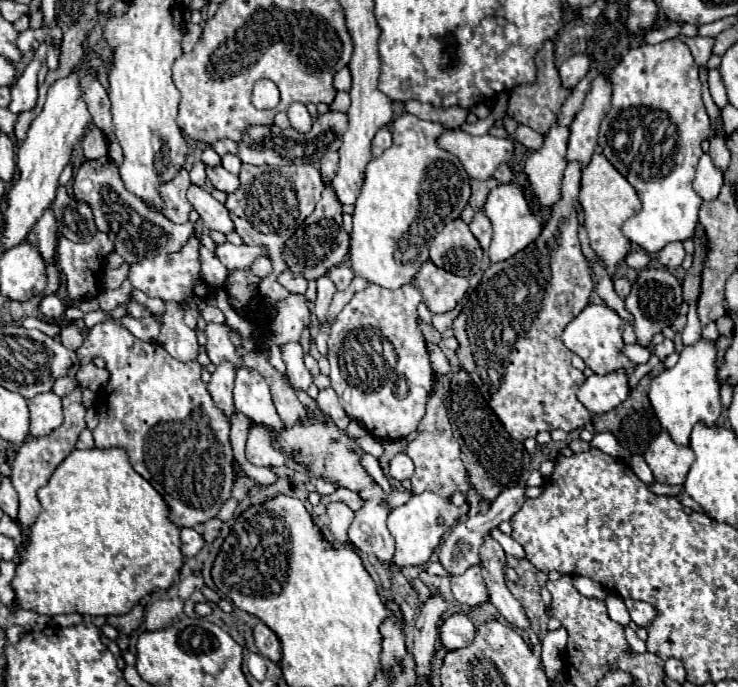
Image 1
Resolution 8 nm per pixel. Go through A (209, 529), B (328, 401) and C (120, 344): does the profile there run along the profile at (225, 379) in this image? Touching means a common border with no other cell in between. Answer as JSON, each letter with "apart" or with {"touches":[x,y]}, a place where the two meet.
{"A":"apart","B":"apart","C":{"touches":[216,403]}}

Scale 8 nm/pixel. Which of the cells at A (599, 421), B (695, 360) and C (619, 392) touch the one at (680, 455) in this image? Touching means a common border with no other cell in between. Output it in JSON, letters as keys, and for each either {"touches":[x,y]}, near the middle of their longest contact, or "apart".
{"A":{"touches":[652,440]},"B":{"touches":[672,439]},"C":"apart"}

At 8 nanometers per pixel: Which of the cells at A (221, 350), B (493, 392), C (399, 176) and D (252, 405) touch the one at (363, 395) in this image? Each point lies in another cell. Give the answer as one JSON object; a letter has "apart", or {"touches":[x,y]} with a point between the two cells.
{"A":"apart","B":"apart","C":{"touches":[389,288]},"D":"apart"}

